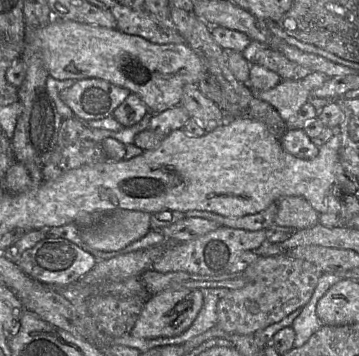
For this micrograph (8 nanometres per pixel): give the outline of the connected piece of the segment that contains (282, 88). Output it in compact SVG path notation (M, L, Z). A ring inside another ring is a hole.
M310 72L302 79L282 79L269 90L252 93L256 98L272 105L287 123L309 101L310 92L325 83L327 78L323 73Z

